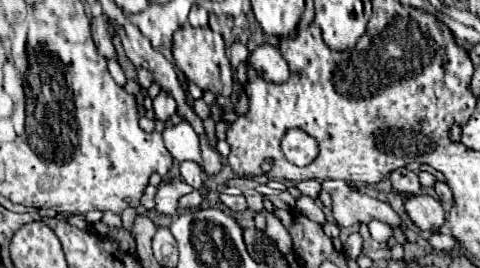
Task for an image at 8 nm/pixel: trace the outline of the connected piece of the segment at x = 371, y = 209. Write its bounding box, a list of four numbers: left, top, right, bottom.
[322,180,400,226]

